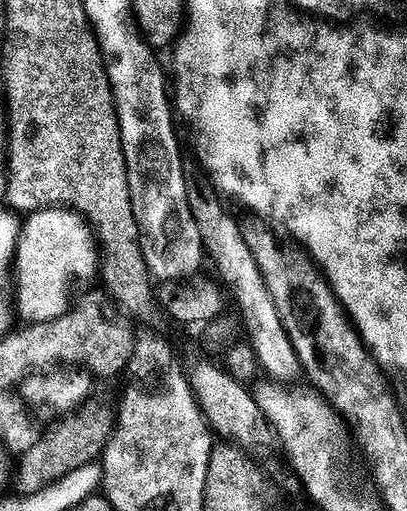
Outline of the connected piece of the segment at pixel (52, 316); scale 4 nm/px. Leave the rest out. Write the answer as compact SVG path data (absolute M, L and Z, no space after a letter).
M51 209L35 211L27 218L21 234L16 254L16 271L18 267L18 305L17 314L23 315L30 325L54 323L67 311L71 310L70 286L74 279L90 279L100 271L100 244L95 232L91 230L85 219L77 211Z

